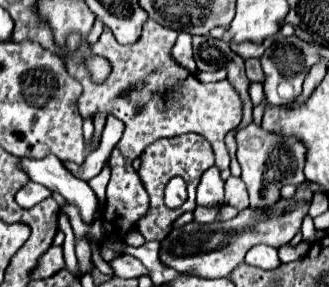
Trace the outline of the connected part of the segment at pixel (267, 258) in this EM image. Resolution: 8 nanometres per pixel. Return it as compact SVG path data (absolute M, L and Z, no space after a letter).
M253 246L247 256L245 256L245 262L249 266L257 266L257 268L263 268L263 270L273 270L277 268L281 262L279 262L279 256L277 256L277 248L269 248L269 246Z

